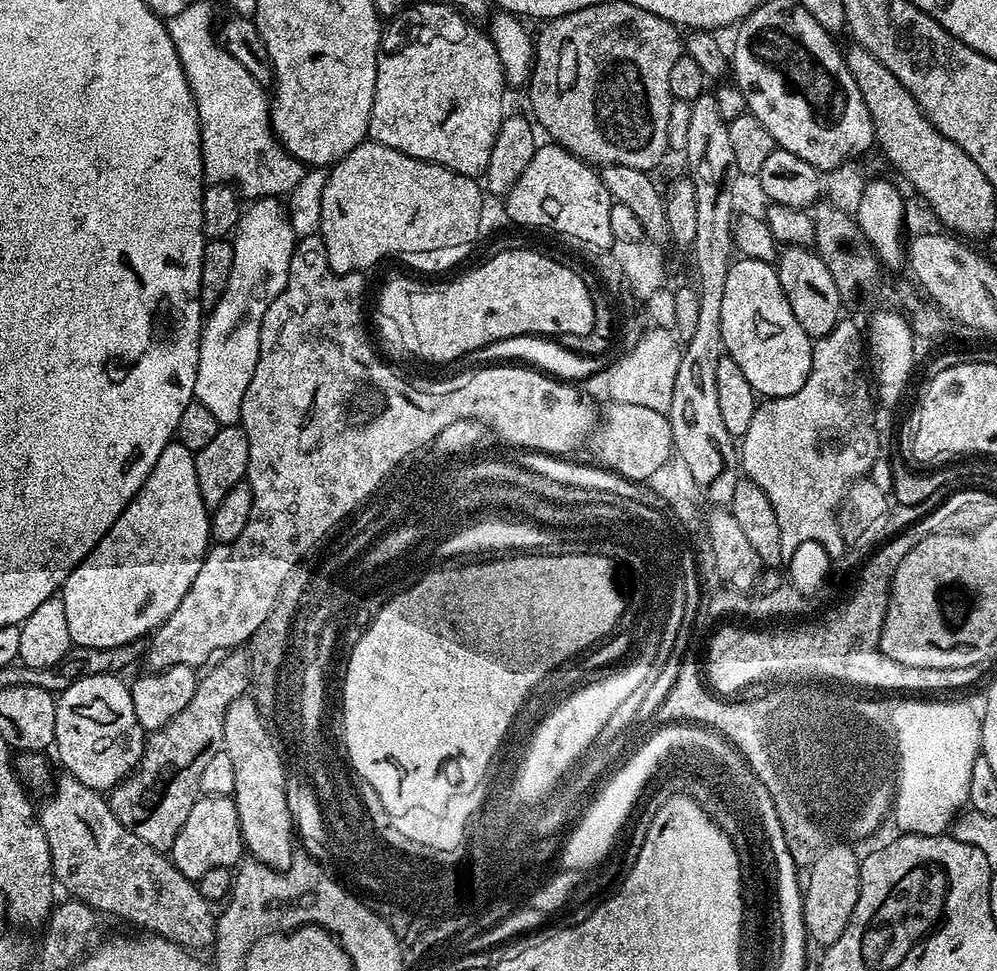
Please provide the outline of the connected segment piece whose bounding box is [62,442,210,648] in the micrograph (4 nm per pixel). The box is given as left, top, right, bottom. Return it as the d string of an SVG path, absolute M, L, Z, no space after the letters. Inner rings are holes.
M173 442L162 450L150 478L138 494L122 510L118 522L94 546L94 550L68 575L62 589L66 606L66 626L77 648L113 648L143 641L149 634L167 622L170 614L178 610L178 602L186 598L186 590L194 586L198 570L202 570L204 557L210 551L210 509L202 502L198 490L196 458L186 446Z

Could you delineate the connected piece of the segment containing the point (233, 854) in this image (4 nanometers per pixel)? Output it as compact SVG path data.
M201 795L200 799L194 802L182 830L178 830L178 838L174 838L170 859L172 865L187 880L199 882L210 870L239 865L245 852L246 845L240 829L240 815L233 797Z

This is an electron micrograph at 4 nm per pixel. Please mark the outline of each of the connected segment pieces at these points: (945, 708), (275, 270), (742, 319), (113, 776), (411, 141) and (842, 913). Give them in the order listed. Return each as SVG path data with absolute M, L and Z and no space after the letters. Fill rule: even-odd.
M916 698L912 704L890 710L890 728L898 731L900 748L904 748L904 780L896 778L894 820L899 831L913 836L943 836L951 829L958 813L968 803L970 769L981 755L980 716L964 700Z
M234 256L230 282L226 282L222 298L207 313L200 334L194 400L206 406L221 426L240 423L242 397L246 386L250 386L250 378L254 378L254 366L258 366L260 357L262 314L266 314L268 303L278 298L285 286L284 260L240 260L240 256Z
M733 259L726 274L726 290L722 294L722 322L720 333L725 353L738 362L742 374L746 374L746 382L761 397L775 398L798 394L802 390L802 382L810 374L812 365L812 345L814 340L809 337L791 310L790 302L779 284L777 269L766 260Z
M116 674L107 676L87 676L74 682L66 691L56 696L56 713L54 714L54 752L60 755L64 763L63 771L67 775L78 778L86 786L96 792L107 793L127 778L136 768L136 763L144 753L146 733L138 722L138 714L134 714L132 689L127 683L120 681Z
M451 3L444 4L416 4L407 8L401 8L395 13L392 24L392 32L396 36L412 36L409 44L396 48L393 52L385 51L380 59L376 61L376 89L374 90L374 102L370 110L370 122L368 123L368 136L382 146L390 146L410 158L429 160L431 164L441 164L450 170L454 170L463 176L480 178L484 176L486 166L490 162L490 150L494 150L494 138L498 138L500 124L504 121L506 109L504 109L504 70L502 62L499 61L494 42L483 27L475 28L473 21L458 8L453 8Z
M843 848L828 852L821 868L812 875L811 888L804 894L804 925L808 931L808 939L813 945L827 946L842 938L842 930L850 922L850 914L854 914L854 906L858 902L860 889L859 857L844 851Z

